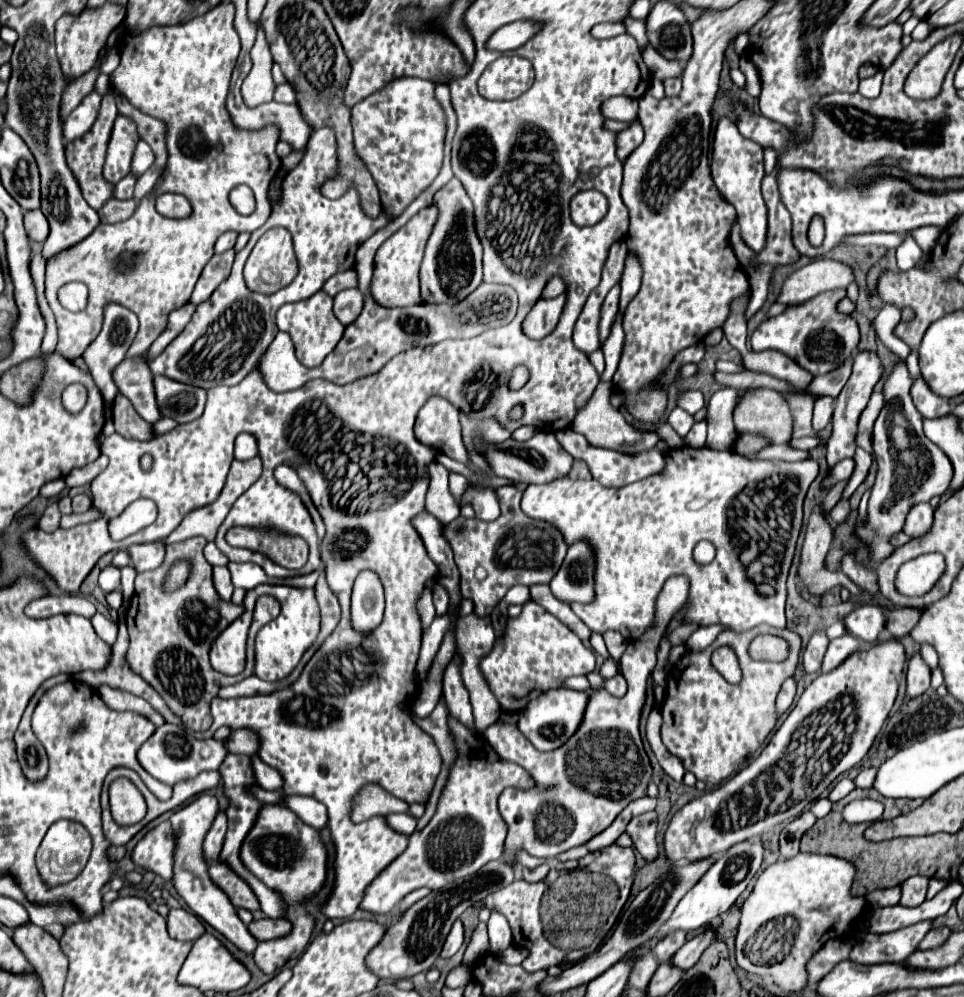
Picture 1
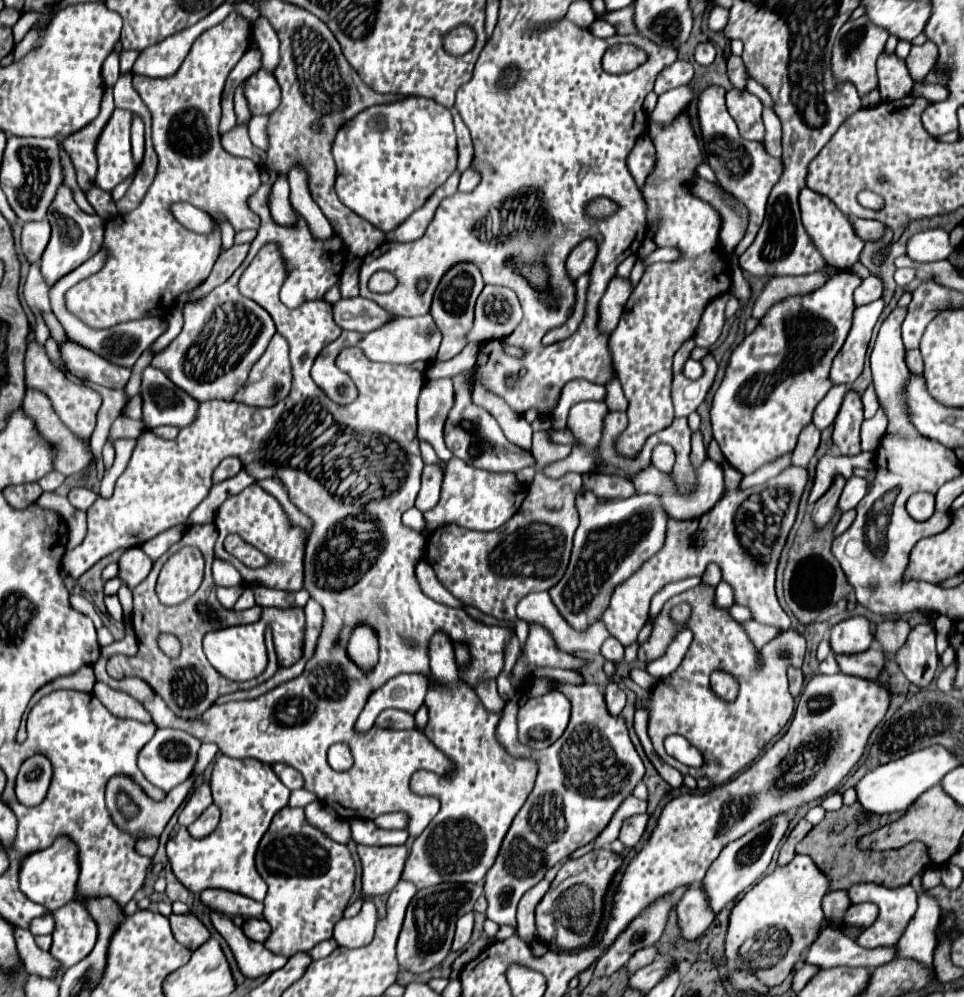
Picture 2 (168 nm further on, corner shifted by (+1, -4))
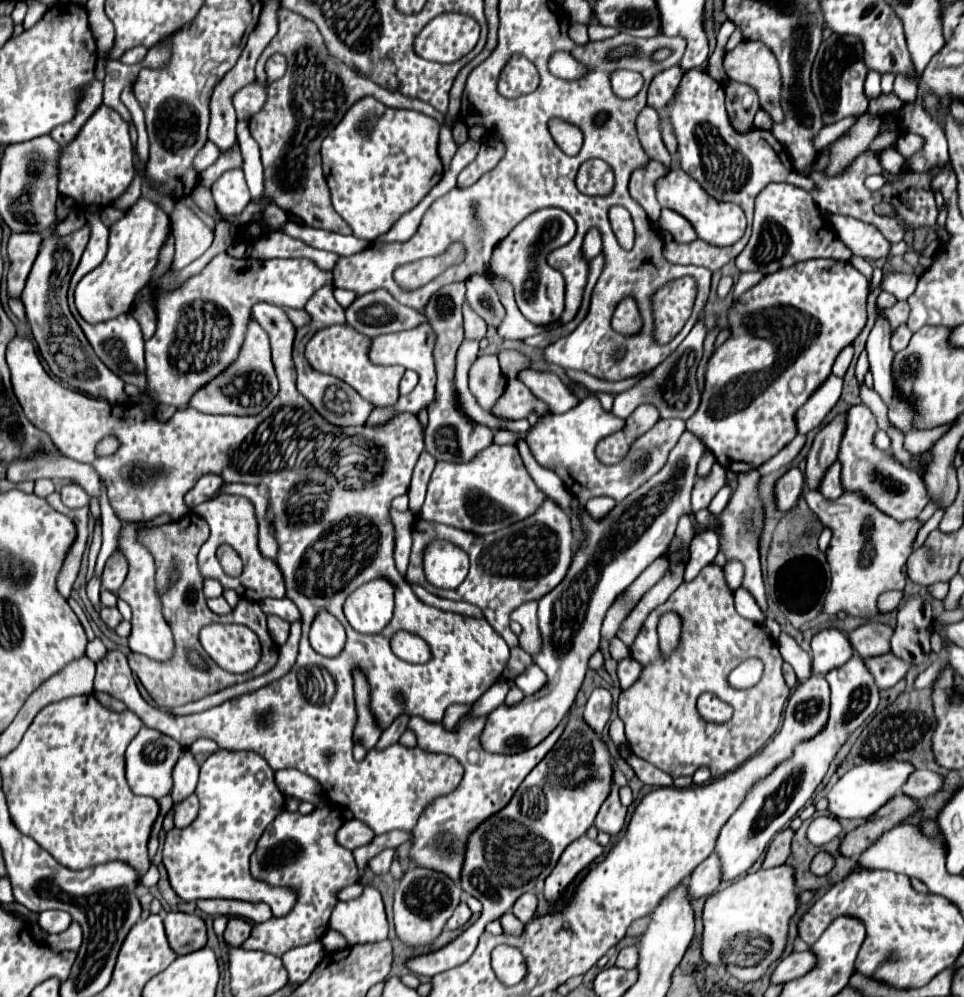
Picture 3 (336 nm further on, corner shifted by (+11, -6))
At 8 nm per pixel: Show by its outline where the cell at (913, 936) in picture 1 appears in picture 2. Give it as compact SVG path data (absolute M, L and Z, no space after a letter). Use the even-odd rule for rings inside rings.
M827 926L819 938L807 950L803 962L817 966L821 970L835 966L867 966L877 968L895 958L895 948L875 948L865 950L855 940L835 932L833 926Z

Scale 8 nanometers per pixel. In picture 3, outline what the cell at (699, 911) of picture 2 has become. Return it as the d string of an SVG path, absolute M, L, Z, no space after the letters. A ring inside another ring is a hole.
M711 854L705 862L701 862L697 866L697 870L693 870L689 882L687 882L687 892L691 900L697 898L705 898L707 894L713 894L721 888L719 882L719 860L715 854Z

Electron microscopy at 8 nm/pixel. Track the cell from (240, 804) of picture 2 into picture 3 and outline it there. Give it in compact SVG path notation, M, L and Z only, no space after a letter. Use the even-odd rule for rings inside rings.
M219 750L201 764L195 794L201 798L197 820L185 830L169 830L163 848L163 864L177 896L185 902L199 898L267 902L275 916L285 916L295 904L293 892L287 888L273 888L249 874L249 856L259 836L285 806L285 796L277 790L273 770L259 754L249 750Z

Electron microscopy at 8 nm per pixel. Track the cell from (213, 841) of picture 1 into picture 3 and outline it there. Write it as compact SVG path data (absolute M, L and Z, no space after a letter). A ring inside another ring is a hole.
M189 796L187 800L183 800L177 810L175 810L175 826L177 828L185 828L189 826L189 822L193 822L197 818L197 810L199 810L199 800L197 796Z

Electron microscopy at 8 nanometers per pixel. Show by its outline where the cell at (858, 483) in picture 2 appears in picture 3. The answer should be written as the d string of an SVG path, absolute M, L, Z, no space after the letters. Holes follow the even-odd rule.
M835 462L835 464L827 470L827 474L825 474L823 482L821 482L819 492L821 492L827 500L837 500L837 498L845 492L843 482L841 482L841 464L839 464L839 462Z

